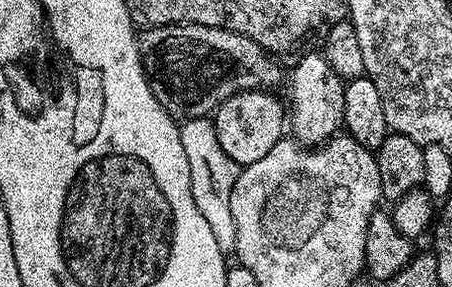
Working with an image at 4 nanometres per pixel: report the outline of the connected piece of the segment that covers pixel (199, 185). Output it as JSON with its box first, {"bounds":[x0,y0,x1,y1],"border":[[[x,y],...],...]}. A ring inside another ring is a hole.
{"bounds":[180,117,242,256],"border":[[[211,117],[187,119],[180,126],[180,135],[186,161],[190,164],[190,192],[194,196],[194,204],[198,204],[198,212],[202,212],[206,224],[210,224],[220,251],[226,256],[231,255],[236,248],[236,229],[234,216],[230,213],[230,192],[234,192],[234,184],[242,167],[222,152],[216,135],[216,123]]]}

